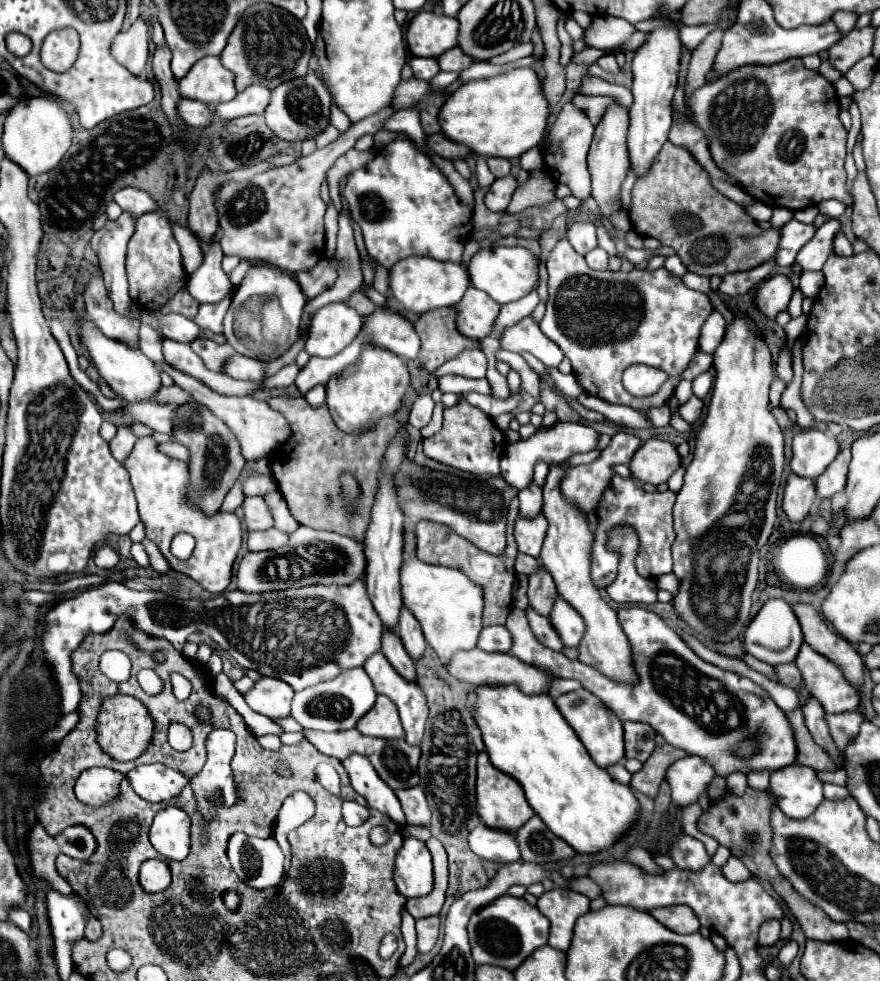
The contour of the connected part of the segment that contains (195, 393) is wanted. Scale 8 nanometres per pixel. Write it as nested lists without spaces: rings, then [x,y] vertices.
[[[162,364],[162,370],[174,380],[174,384],[178,384],[180,388],[184,388],[186,392],[192,394],[194,400],[202,402],[204,406],[208,406],[220,420],[224,420],[230,430],[236,434],[240,446],[242,446],[242,456],[246,460],[258,460],[258,458],[264,458],[268,456],[274,448],[278,448],[280,444],[286,442],[286,438],[290,438],[290,426],[286,422],[286,418],[282,414],[278,414],[276,410],[272,410],[266,402],[262,400],[254,400],[250,396],[244,396],[244,398],[238,398],[238,396],[222,396],[222,394],[216,394],[214,390],[210,390],[206,384],[202,384],[200,380],[192,378],[192,376],[186,376],[174,368],[170,368],[168,364]]]

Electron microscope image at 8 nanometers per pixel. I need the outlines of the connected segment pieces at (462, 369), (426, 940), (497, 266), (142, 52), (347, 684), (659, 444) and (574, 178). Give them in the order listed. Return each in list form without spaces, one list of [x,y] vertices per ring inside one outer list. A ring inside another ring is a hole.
[[[464,350],[462,354],[448,360],[432,374],[436,378],[446,376],[446,374],[458,374],[458,376],[466,376],[466,378],[484,378],[486,368],[488,368],[488,360],[482,350]]]
[[[428,916],[416,920],[416,932],[418,932],[418,952],[426,954],[434,948],[440,932],[440,918],[438,916]]]
[[[494,246],[494,248],[482,248],[474,256],[470,260],[468,272],[470,272],[470,282],[474,288],[484,290],[498,304],[508,304],[508,302],[514,302],[514,298],[520,300],[522,296],[526,296],[528,292],[538,288],[538,284],[540,284],[538,266],[540,266],[540,258],[526,248]]]
[[[136,20],[128,32],[120,32],[118,40],[112,44],[112,56],[134,76],[142,76],[146,64],[146,52],[149,60],[150,28],[146,22]]]
[[[352,668],[352,670],[346,670],[328,682],[322,682],[318,686],[296,692],[294,700],[292,700],[292,718],[302,728],[324,730],[324,732],[350,730],[374,706],[374,702],[376,702],[376,692],[374,692],[372,680],[368,678],[366,670]]]
[[[650,438],[644,442],[630,462],[632,476],[640,482],[650,482],[654,486],[668,482],[676,468],[680,468],[682,460],[674,444],[662,438]]]
[[[564,104],[558,118],[550,126],[548,136],[549,142],[544,150],[544,169],[559,184],[567,185],[572,195],[580,200],[586,200],[591,196],[591,176],[588,170],[587,156],[592,142],[594,126],[586,118],[584,112],[574,108],[572,104]]]

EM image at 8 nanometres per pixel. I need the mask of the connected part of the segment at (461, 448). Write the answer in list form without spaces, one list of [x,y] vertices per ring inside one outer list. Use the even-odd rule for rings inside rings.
[[[460,400],[452,408],[444,408],[444,426],[438,434],[424,438],[424,454],[458,470],[474,474],[478,480],[488,480],[500,474],[500,454],[506,448],[506,436],[478,408]]]

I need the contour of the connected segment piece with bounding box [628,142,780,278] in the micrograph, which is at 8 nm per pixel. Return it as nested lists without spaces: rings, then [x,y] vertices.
[[[672,142],[662,146],[654,168],[650,168],[642,180],[636,180],[628,214],[636,234],[656,238],[662,246],[674,248],[688,272],[708,278],[760,266],[774,258],[780,240],[778,228],[758,228],[736,202],[712,188],[708,172],[694,156]]]

